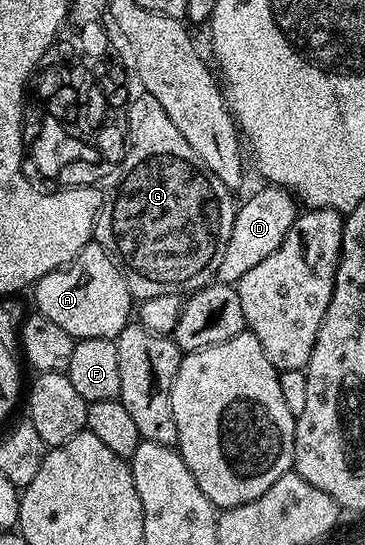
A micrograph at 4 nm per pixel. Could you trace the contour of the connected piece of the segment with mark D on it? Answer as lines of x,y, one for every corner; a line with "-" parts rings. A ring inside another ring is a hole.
263,185
260,191
255,191
247,200
238,204
235,220
233,221
233,233
229,233
229,245
225,257
219,266
218,282
238,284
249,269
261,265
269,253
273,253
285,241
285,233
293,225
297,214
297,200
292,192
284,187

